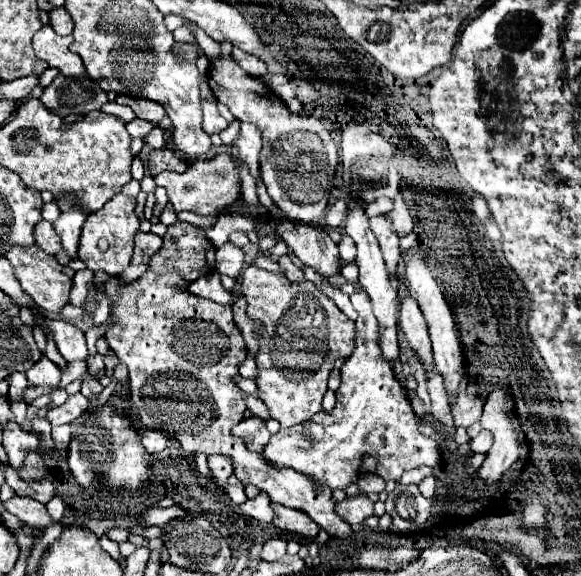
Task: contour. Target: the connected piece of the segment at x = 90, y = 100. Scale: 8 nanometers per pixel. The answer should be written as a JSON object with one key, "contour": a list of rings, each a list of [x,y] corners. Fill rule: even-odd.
{"contour":[[[58,75],[46,89],[40,101],[46,109],[66,115],[86,115],[108,103],[108,93],[102,91],[90,77]]]}

